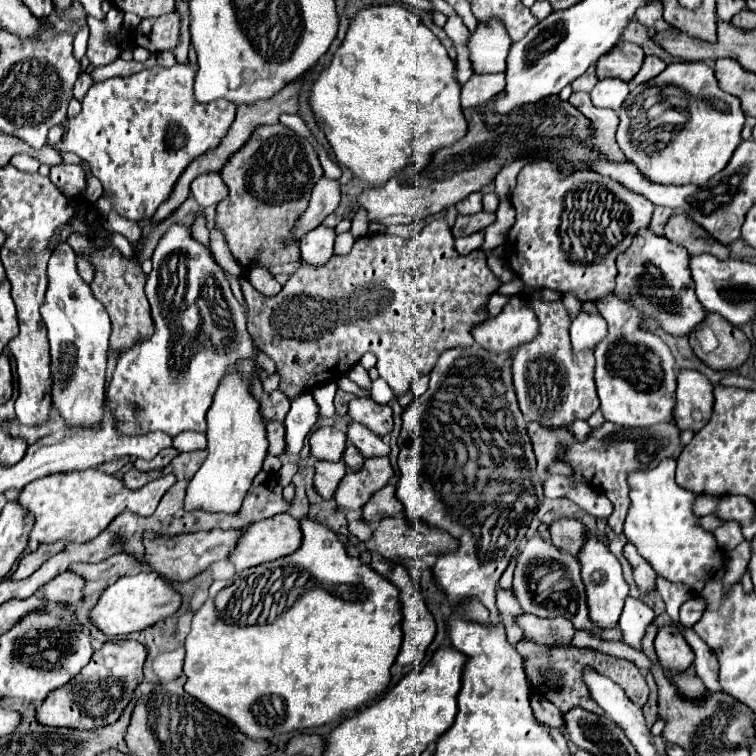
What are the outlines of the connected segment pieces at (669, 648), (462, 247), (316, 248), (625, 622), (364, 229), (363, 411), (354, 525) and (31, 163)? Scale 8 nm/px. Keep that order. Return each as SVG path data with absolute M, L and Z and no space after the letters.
M660 628L654 640L660 666L670 672L684 672L694 662L694 652L678 628Z
M474 232L474 234L470 234L470 236L456 238L456 240L454 240L454 246L458 248L460 254L470 254L472 250L482 248L482 242L484 242L484 232Z
M324 224L306 232L306 236L300 240L302 262L314 264L314 266L328 262L330 256L334 254L334 240L336 240L336 230Z
M628 596L622 616L620 616L620 624L618 624L624 634L624 642L628 642L638 652L642 652L642 638L646 634L646 628L652 624L652 620L654 620L652 608Z
M362 208L354 214L350 232L354 234L354 238L360 238L360 236L366 236L368 234L368 220L366 220L366 212L362 212Z
M354 398L348 404L348 414L354 422L364 424L378 436L388 436L392 432L392 408L388 404L376 404L370 398Z
M350 520L348 522L348 528L350 528L350 532L360 540L360 542L366 542L366 540L370 540L370 536L372 536L372 528L364 522L364 520Z
M18 154L18 156L12 156L10 164L12 164L12 166L16 166L18 170L24 170L24 172L36 172L36 170L38 170L38 166L40 166L40 162L38 162L36 158L28 156L28 154Z

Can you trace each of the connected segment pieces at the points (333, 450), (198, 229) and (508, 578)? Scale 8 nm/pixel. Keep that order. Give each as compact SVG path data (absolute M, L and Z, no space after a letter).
M334 426L318 428L310 436L310 448L318 460L338 462L342 460L342 452L346 448L346 434L342 430L336 430Z
M200 211L195 218L194 225L192 226L192 234L198 242L210 248L209 231L206 226L206 219L203 211Z
M519 551L517 555L512 559L512 561L509 563L507 569L501 576L499 580L499 585L501 588L508 589L512 586L512 581L513 581L513 573L516 568L516 558L519 554Z

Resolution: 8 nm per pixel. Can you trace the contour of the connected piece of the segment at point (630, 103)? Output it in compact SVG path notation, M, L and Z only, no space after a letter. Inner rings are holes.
M674 61L658 76L658 82L668 82L686 92L688 122L684 124L684 128L674 132L668 148L664 148L660 152L652 152L660 146L654 146L654 144L658 144L658 140L654 140L654 136L650 136L646 140L646 134L640 140L640 144L636 144L640 148L634 148L630 130L632 130L632 124L640 126L640 118L636 114L640 112L640 108L644 108L642 100L646 94L644 86L634 84L630 96L622 104L622 108L628 108L628 118L620 116L616 142L622 148L622 152L626 154L626 158L634 160L636 166L640 168L640 172L646 178L650 178L652 182L658 182L658 184L706 184L706 180L710 180L714 174L718 174L728 164L734 148L738 148L738 144L742 142L740 132L744 128L746 116L740 108L740 100L736 96L730 96L728 92L724 92L716 82L714 70L701 61ZM646 152L652 152L652 154L646 154Z

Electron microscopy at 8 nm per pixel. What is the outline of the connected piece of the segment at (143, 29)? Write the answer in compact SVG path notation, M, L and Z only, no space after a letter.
M178 10L158 18L144 18L134 34L134 44L150 52L174 50L180 40L180 22Z

